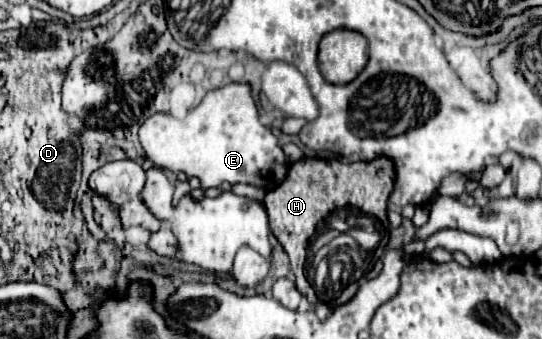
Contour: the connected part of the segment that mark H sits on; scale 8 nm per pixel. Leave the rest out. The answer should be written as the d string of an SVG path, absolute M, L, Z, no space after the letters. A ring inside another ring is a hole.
M301 158L289 166L289 174L283 184L267 192L263 204L269 214L269 226L275 238L283 244L285 252L291 258L291 268L297 276L297 288L305 294L305 250L311 232L331 208L343 208L347 204L371 212L377 220L387 222L387 200L393 192L393 174L387 170L377 170L377 164L371 162L341 162L325 158Z

